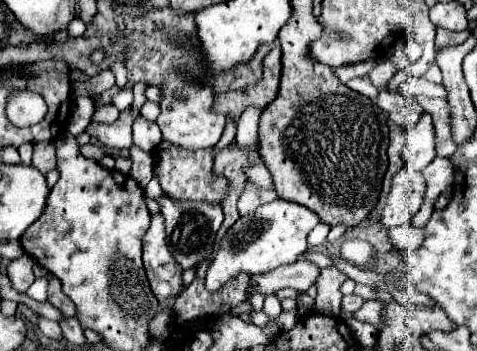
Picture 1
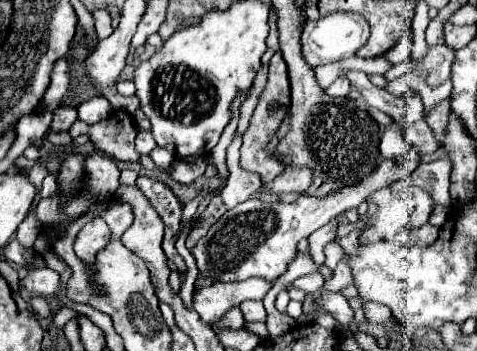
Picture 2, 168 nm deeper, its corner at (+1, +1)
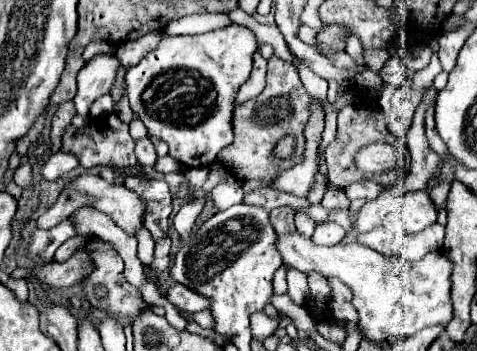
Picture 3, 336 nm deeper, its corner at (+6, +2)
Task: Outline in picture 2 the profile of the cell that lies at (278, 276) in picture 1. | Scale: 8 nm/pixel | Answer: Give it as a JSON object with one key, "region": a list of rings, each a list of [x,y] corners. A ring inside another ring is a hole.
{"region":[[[249,278],[243,282],[215,282],[211,286],[197,288],[193,292],[193,308],[207,324],[217,322],[231,306],[239,306],[245,300],[263,300],[271,284],[263,278]]]}

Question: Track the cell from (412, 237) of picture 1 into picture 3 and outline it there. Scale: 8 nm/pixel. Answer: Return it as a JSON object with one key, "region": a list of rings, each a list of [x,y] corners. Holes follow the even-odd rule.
{"region":[[[434,223],[426,229],[422,229],[420,233],[406,235],[406,239],[400,247],[400,255],[404,255],[404,259],[408,259],[408,261],[416,261],[416,259],[424,257],[426,253],[430,253],[432,249],[440,249],[442,243],[444,243],[444,225]]]}

